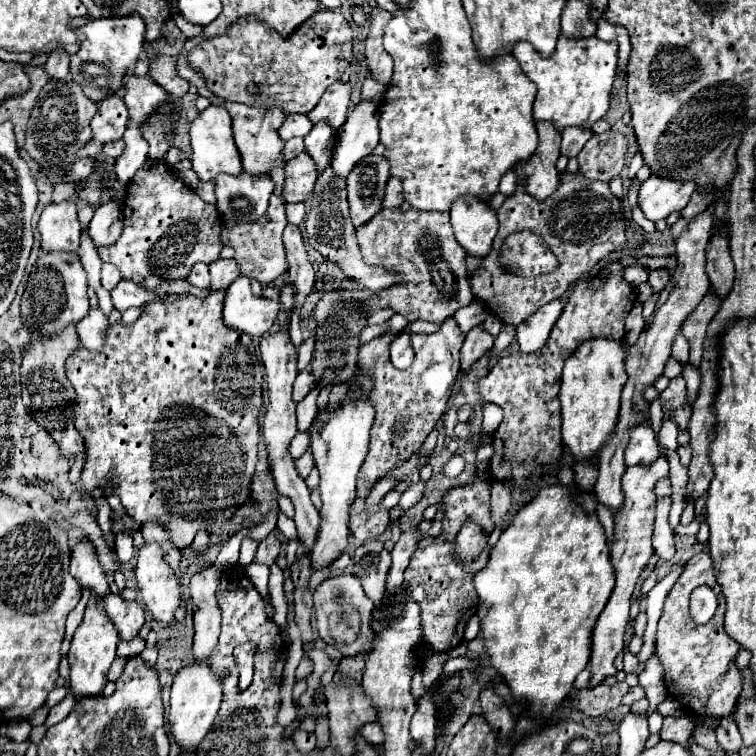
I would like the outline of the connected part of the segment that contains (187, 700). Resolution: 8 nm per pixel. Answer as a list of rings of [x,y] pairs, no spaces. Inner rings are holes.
[[[192,662],[186,664],[172,682],[172,694],[170,694],[170,732],[174,734],[174,740],[182,750],[196,750],[198,744],[204,740],[204,736],[212,730],[216,712],[220,708],[222,700],[222,684],[218,676],[212,672],[208,662]]]

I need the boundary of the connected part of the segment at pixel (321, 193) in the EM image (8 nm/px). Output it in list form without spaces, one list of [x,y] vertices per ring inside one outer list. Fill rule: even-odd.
[[[328,166],[316,180],[312,210],[308,214],[308,240],[310,240],[310,246],[324,256],[324,260],[334,262],[346,274],[346,278],[358,282],[366,290],[382,292],[384,288],[392,288],[392,286],[400,284],[398,272],[386,270],[382,266],[372,266],[362,260],[360,246],[356,244],[356,228],[354,228],[354,224],[350,220],[350,212],[348,212],[346,180],[340,180],[332,172],[332,166]]]

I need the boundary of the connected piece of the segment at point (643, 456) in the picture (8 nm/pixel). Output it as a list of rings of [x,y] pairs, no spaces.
[[[644,420],[640,426],[632,428],[632,432],[630,432],[630,444],[624,452],[626,466],[652,464],[658,456],[660,456],[658,440],[650,428],[650,422]]]

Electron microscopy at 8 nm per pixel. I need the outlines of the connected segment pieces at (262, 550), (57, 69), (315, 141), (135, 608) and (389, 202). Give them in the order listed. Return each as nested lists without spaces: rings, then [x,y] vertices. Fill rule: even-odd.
[[[270,534],[268,538],[264,538],[264,540],[260,542],[260,546],[258,546],[258,552],[256,552],[256,560],[254,560],[254,562],[272,566],[272,564],[276,562],[276,558],[278,558],[280,544],[282,544],[280,538],[274,536],[274,534]]]
[[[56,48],[54,52],[50,52],[48,56],[48,62],[46,62],[46,70],[48,74],[54,78],[54,80],[64,80],[68,76],[68,52],[62,50],[62,48]]]
[[[320,120],[318,124],[314,124],[310,134],[304,136],[304,144],[306,144],[306,152],[314,158],[318,172],[322,172],[332,160],[332,150],[336,144],[336,132],[324,120]]]
[[[108,594],[104,598],[104,610],[114,622],[122,640],[132,640],[134,636],[138,636],[144,624],[144,610],[138,602],[128,602],[118,594]]]
[[[392,176],[392,178],[388,180],[388,186],[386,186],[384,208],[398,208],[402,202],[404,202],[404,196],[402,196],[402,184],[400,184],[400,178]]]

